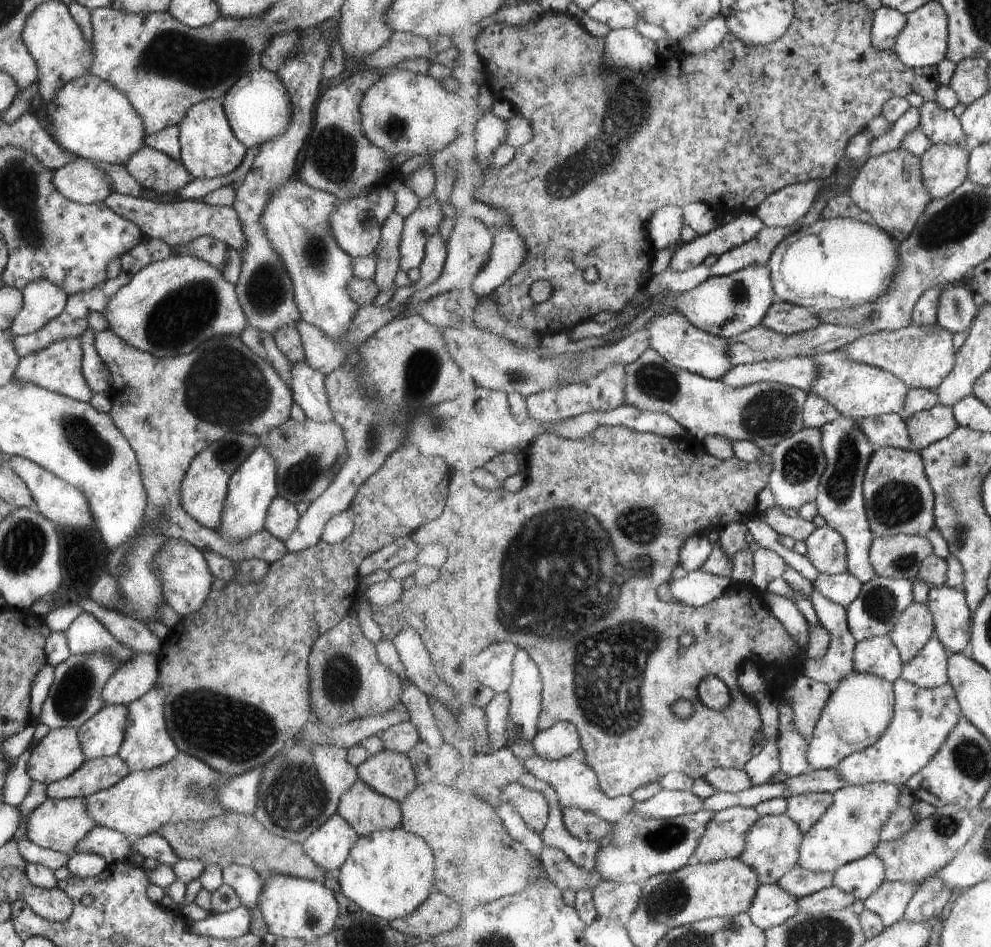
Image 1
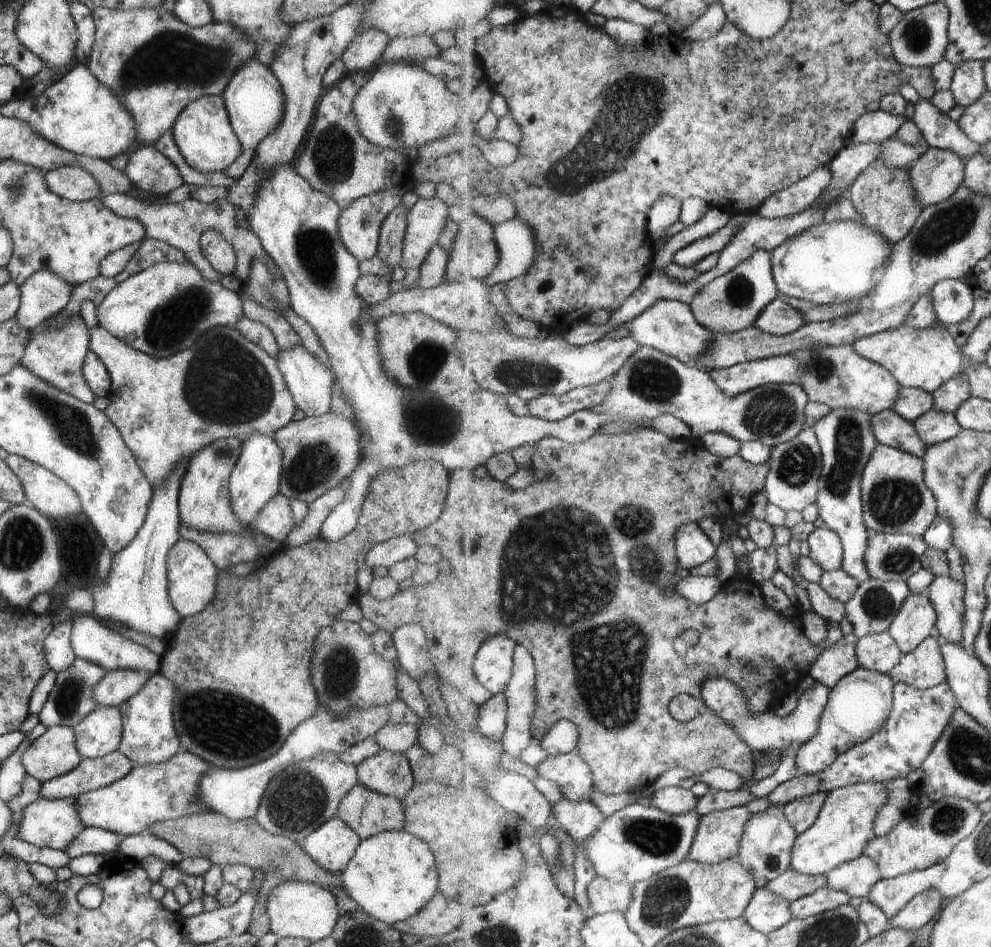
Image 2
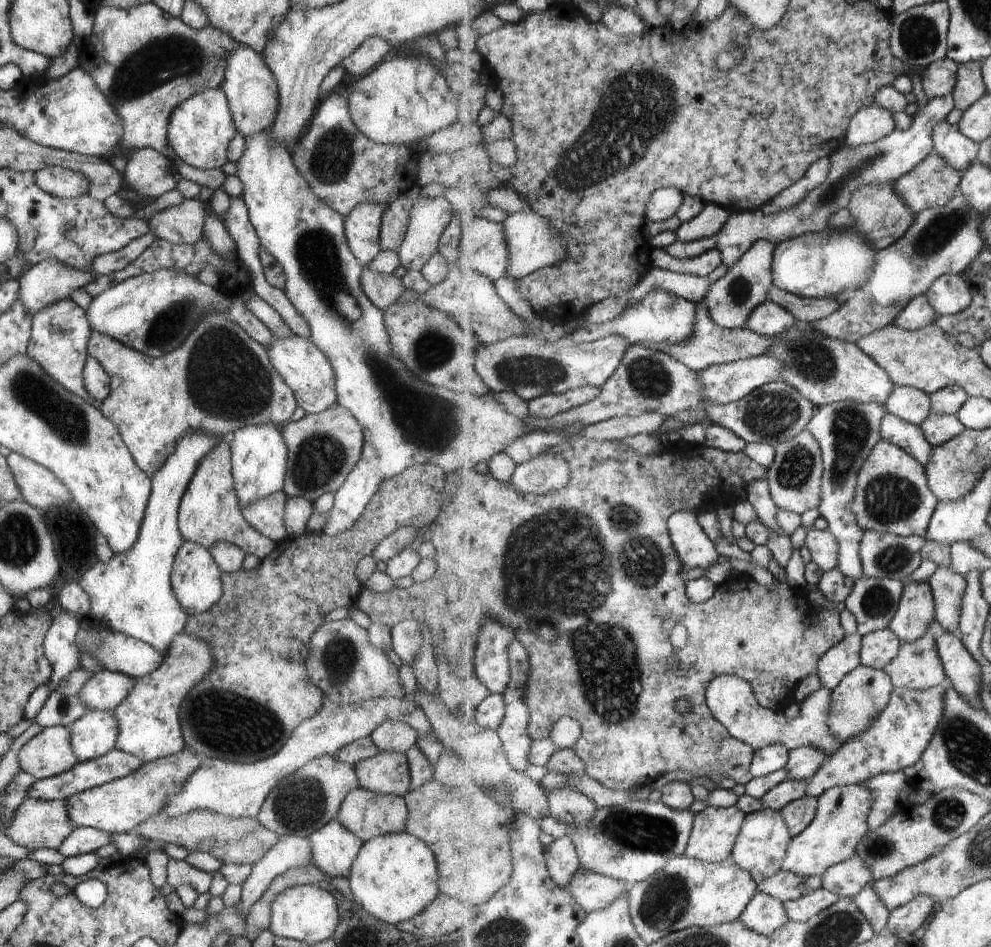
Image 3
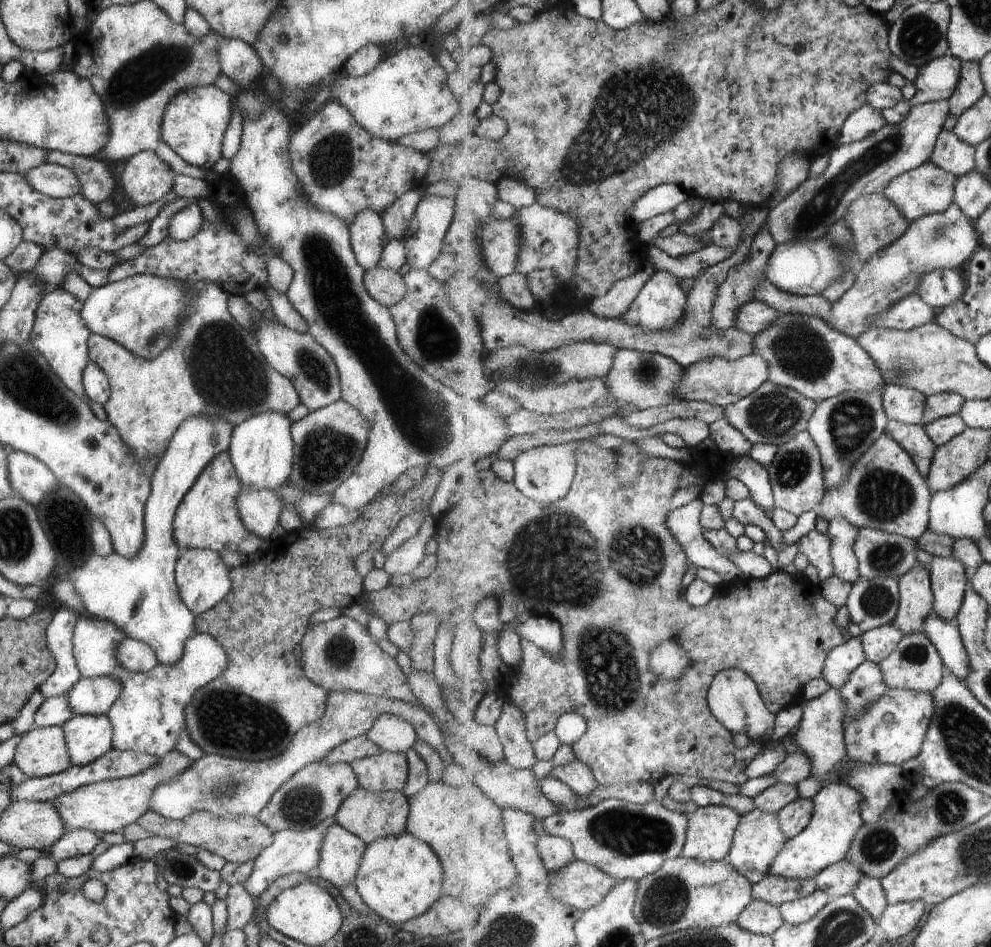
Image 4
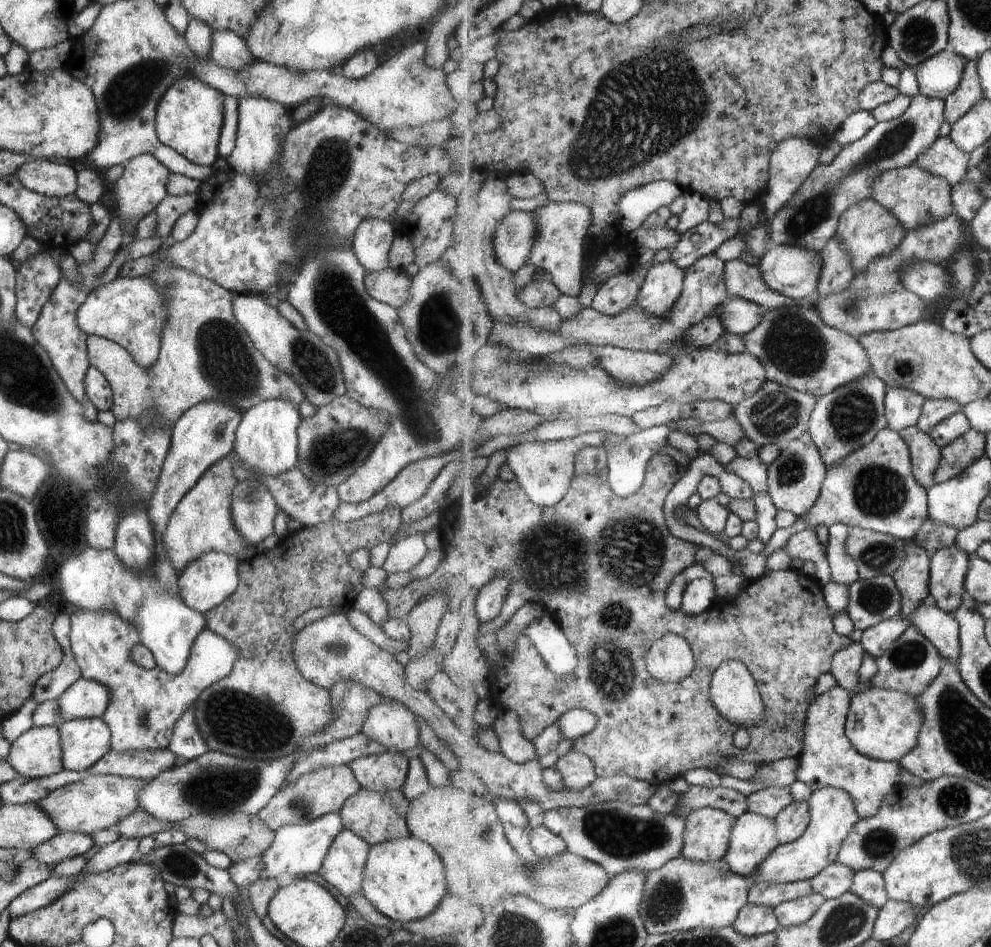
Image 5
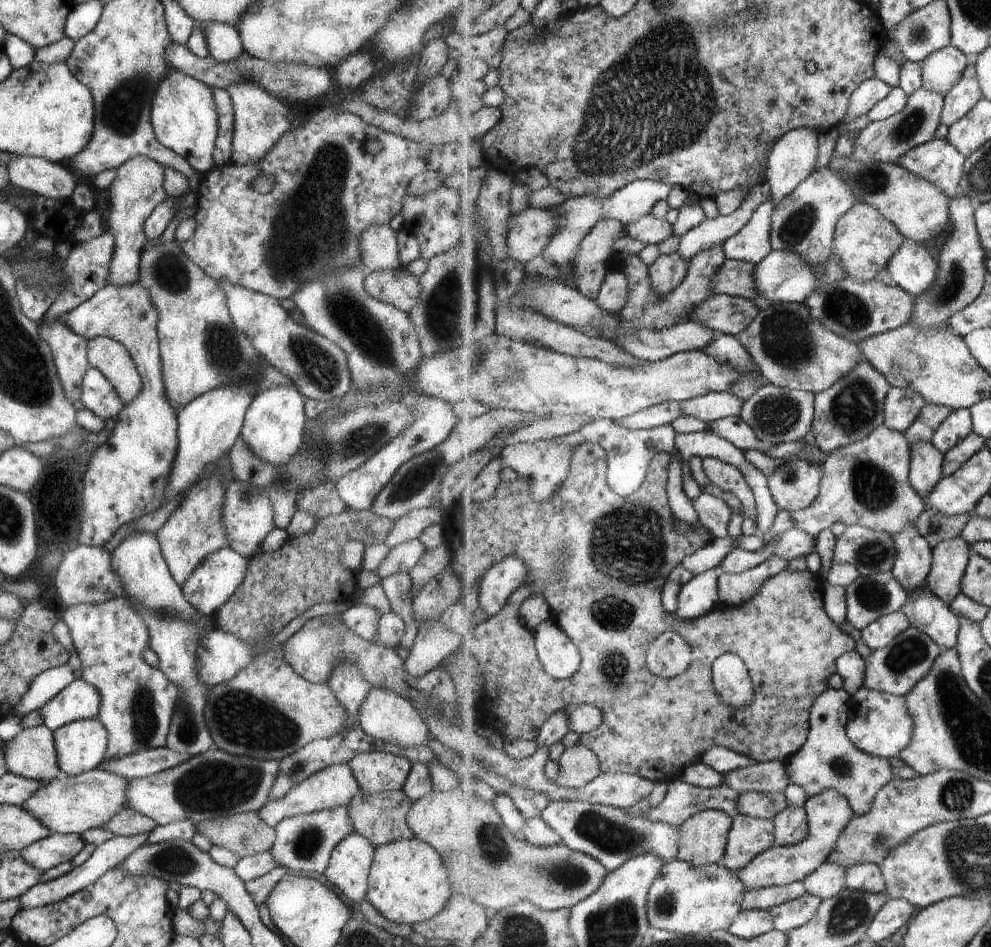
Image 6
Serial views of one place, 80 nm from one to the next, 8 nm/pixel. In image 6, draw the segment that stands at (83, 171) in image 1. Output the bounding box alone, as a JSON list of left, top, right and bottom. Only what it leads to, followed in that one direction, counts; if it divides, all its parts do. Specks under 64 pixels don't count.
[5,155,76,200]

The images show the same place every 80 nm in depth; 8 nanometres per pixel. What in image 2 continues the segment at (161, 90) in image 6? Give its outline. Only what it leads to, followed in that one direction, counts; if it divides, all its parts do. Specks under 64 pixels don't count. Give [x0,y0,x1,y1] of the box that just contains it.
[170,95,242,172]

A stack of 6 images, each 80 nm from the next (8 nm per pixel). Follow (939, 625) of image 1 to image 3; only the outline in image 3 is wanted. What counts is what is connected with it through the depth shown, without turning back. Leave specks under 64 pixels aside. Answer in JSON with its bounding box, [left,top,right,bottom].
[929,567,968,634]

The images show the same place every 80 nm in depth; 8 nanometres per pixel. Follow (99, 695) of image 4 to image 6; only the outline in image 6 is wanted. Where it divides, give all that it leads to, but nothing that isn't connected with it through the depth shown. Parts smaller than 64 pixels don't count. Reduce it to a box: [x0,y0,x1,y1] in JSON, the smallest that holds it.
[37,679,99,732]

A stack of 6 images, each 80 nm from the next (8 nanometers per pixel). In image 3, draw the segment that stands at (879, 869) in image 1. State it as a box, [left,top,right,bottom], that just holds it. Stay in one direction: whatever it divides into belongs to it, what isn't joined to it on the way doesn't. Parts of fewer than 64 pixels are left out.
[822,855,875,898]

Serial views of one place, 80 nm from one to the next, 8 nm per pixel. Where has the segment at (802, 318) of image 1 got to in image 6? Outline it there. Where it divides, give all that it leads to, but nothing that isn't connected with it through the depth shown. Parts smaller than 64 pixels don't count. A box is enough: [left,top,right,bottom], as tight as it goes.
[689,294,761,336]

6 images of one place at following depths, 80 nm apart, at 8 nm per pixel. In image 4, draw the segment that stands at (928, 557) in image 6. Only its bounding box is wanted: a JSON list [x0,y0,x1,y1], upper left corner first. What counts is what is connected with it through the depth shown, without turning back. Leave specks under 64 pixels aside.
[894,563,935,634]

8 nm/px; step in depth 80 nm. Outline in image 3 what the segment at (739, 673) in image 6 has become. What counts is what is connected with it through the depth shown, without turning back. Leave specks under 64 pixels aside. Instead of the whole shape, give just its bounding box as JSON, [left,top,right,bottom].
[706,675,843,756]

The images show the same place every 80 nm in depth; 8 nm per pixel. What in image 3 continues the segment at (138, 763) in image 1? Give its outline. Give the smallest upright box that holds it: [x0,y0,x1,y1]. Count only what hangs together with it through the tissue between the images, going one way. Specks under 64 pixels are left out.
[112,634,212,763]

